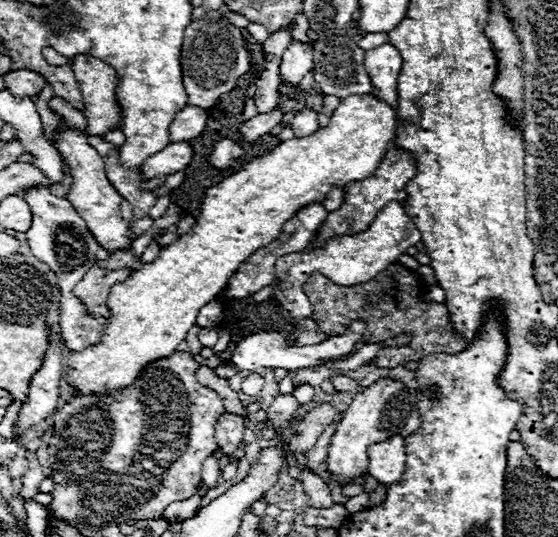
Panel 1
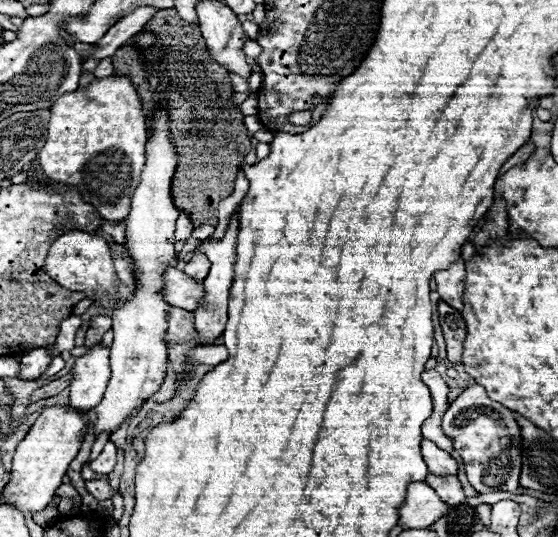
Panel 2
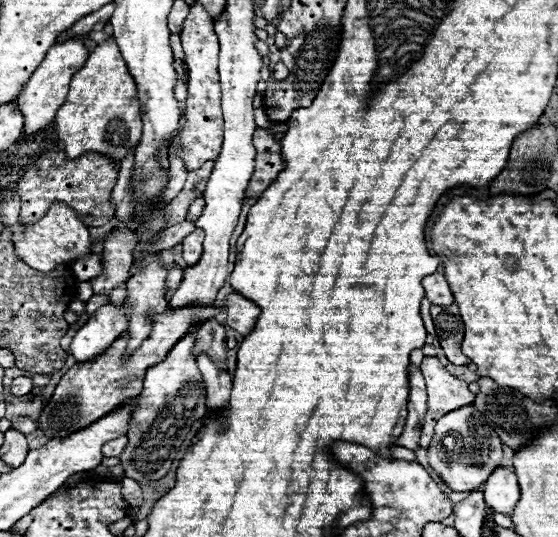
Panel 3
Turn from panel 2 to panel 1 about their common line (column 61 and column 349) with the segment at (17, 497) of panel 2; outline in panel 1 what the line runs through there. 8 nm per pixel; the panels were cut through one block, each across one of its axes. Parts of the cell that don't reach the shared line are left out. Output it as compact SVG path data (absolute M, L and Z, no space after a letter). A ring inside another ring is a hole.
M378 380L376 384L368 386L364 392L356 394L348 410L342 414L342 420L338 422L338 428L328 444L328 472L340 486L354 484L356 478L364 476L368 472L368 446L378 444L394 434L400 434L400 430L406 424L406 418L410 416L412 402L410 394L406 392L402 382L394 380Z

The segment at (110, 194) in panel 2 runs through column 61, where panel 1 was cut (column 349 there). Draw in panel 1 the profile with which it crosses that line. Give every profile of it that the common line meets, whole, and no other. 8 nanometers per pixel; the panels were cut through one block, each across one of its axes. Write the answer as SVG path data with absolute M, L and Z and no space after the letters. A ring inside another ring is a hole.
M374 94L348 96L332 112L324 130L316 130L308 138L280 142L270 154L254 158L240 172L208 188L202 212L192 232L168 244L164 250L160 250L160 256L152 264L142 264L134 274L128 276L128 280L112 288L108 296L108 308L114 312L114 316L108 318L110 324L106 324L102 340L82 350L80 354L70 354L70 380L74 390L82 390L84 394L108 394L108 390L122 390L134 382L140 368L144 368L148 362L174 354L176 346L186 340L184 334L188 334L188 330L196 324L198 310L222 292L238 266L254 250L278 238L286 220L290 220L302 206L322 202L332 188L346 186L354 180L364 180L376 170L396 134L396 124L396 110L378 100Z

